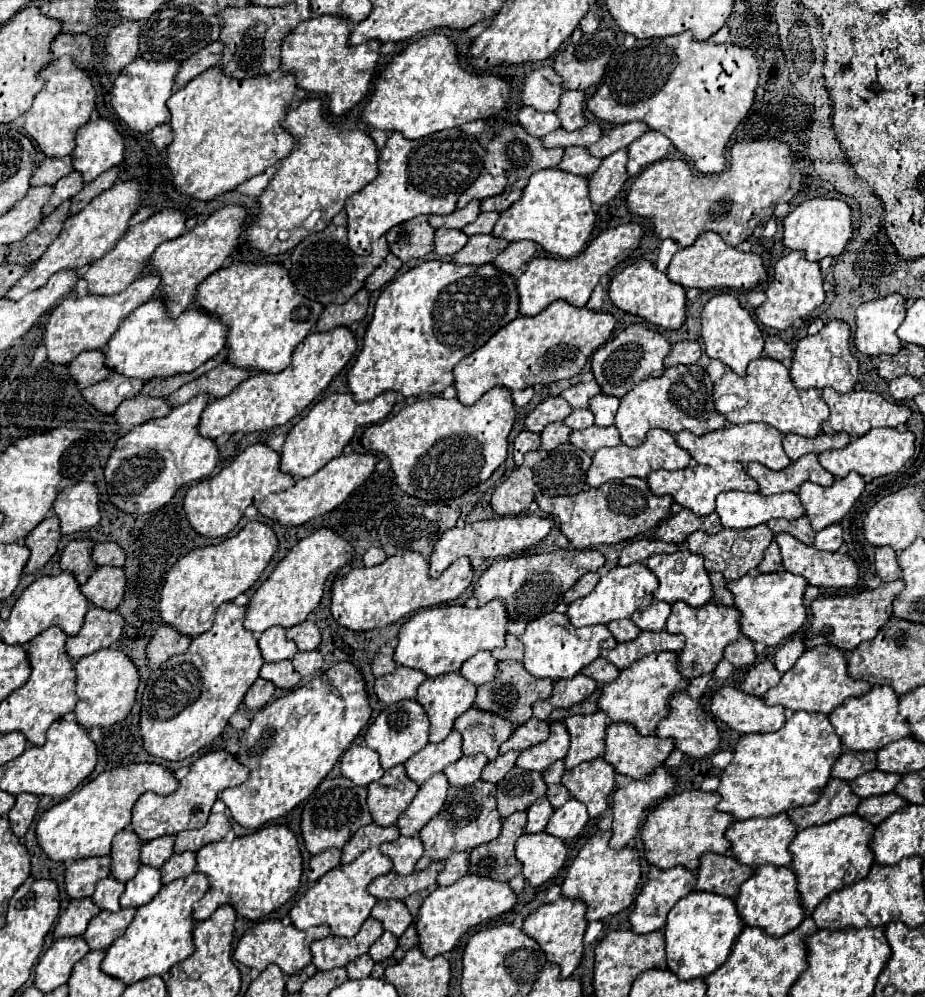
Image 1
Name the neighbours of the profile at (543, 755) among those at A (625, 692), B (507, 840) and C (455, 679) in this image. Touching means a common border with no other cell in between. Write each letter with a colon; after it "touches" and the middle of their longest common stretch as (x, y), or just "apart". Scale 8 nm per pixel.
A: apart
B: apart
C: apart

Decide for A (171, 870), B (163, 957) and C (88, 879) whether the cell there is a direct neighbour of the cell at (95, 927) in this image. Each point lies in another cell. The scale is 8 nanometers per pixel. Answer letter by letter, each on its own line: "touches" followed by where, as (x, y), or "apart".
A: apart
B: touches (125, 929)
C: apart

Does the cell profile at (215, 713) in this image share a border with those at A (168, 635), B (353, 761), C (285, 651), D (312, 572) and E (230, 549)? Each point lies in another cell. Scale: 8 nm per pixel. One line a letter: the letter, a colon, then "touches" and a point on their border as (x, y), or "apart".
A: touches (175, 655)
B: apart
C: touches (260, 651)
D: touches (244, 620)
E: touches (214, 618)

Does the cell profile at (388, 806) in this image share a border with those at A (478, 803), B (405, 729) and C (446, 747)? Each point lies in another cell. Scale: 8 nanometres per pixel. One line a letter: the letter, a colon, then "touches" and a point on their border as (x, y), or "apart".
A: apart
B: touches (394, 766)
C: touches (409, 775)

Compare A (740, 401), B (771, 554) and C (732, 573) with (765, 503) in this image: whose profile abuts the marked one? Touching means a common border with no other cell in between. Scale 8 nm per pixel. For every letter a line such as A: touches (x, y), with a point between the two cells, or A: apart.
A: apart
B: apart
C: touches (744, 528)

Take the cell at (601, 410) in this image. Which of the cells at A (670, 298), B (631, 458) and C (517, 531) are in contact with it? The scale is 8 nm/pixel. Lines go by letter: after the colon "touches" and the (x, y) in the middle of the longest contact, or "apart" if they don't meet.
A: apart
B: apart
C: apart

